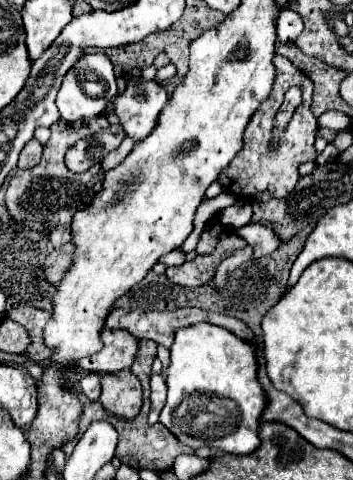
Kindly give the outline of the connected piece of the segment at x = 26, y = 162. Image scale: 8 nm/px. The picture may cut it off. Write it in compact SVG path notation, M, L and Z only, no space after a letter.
M30 140L26 146L24 146L24 150L22 150L22 154L20 154L20 160L18 160L18 168L32 168L32 166L36 166L38 162L40 162L40 156L42 156L43 145L38 142L38 140Z

